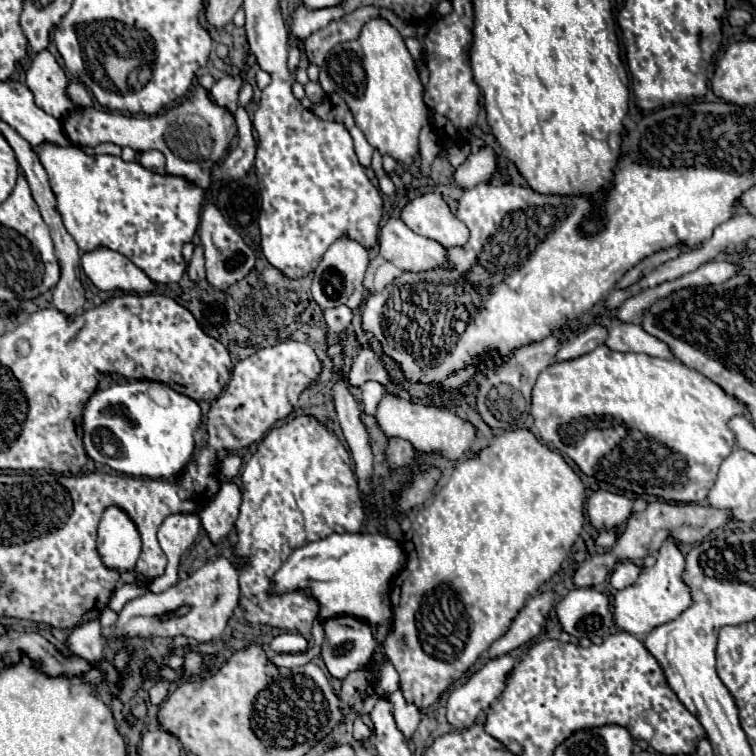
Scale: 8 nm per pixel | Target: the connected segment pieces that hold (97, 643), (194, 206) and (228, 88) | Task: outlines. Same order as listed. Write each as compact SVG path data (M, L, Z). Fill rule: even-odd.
M90 620L86 624L76 626L70 632L68 638L68 650L64 650L66 656L76 654L80 658L100 662L102 660L102 648L104 648L104 638L102 638L102 628L98 620Z
M42 142L32 150L36 152L38 160L42 162L48 174L64 226L82 252L94 250L96 246L104 244L106 248L116 250L124 254L128 260L132 260L156 284L170 284L182 278L186 270L186 262L182 258L182 246L184 242L190 242L194 238L194 232L198 228L200 210L206 200L204 189L180 176L154 174L142 168L138 162L124 162L118 156L114 158L108 154L86 154L80 148L56 146L52 142Z
M224 76L222 80L218 80L210 88L208 96L212 98L214 104L218 104L218 106L222 106L222 108L226 108L226 110L230 110L234 114L236 108L238 108L238 90L240 90L240 86L242 86L240 78Z

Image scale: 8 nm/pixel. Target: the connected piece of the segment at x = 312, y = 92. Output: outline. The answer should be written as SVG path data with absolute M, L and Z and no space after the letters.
M308 82L304 86L304 90L306 90L306 98L312 102L312 106L316 106L316 104L320 104L324 100L324 92L316 82Z

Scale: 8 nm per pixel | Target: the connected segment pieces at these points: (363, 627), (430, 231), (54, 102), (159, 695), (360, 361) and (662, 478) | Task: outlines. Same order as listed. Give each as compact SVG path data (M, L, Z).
M338 616L326 620L324 630L322 658L334 678L342 680L350 672L368 666L376 648L376 638L368 622L352 616Z
M426 192L408 200L400 210L402 222L420 236L432 238L442 246L462 246L468 240L468 228L456 220L440 192Z
M48 50L38 52L30 70L26 72L26 86L32 90L34 102L46 114L54 118L64 118L64 114L76 108L66 96L66 84L68 78L54 60L54 56Z
M156 682L156 684L152 684L152 688L150 688L150 702L154 704L154 706L158 706L158 704L162 704L164 702L164 698L166 698L166 694L168 694L168 682Z
M370 348L362 350L354 358L354 364L352 364L350 372L348 372L348 382L354 384L354 386L362 386L366 380L376 380L380 384L392 382L386 368L384 368L384 362Z
M602 344L580 358L546 366L532 388L530 414L540 438L570 456L584 474L638 496L648 494L666 502L704 502L722 460L734 446L728 420L736 414L746 414L746 408L718 384L678 360L612 352Z

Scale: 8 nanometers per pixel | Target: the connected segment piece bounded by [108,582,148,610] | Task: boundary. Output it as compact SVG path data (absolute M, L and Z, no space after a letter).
M136 582L124 584L124 586L120 586L120 588L114 590L114 594L112 594L110 602L108 602L108 608L110 608L110 610L122 610L128 600L138 598L138 596L144 594L146 590L148 590L148 588L146 588L144 584L136 584Z

